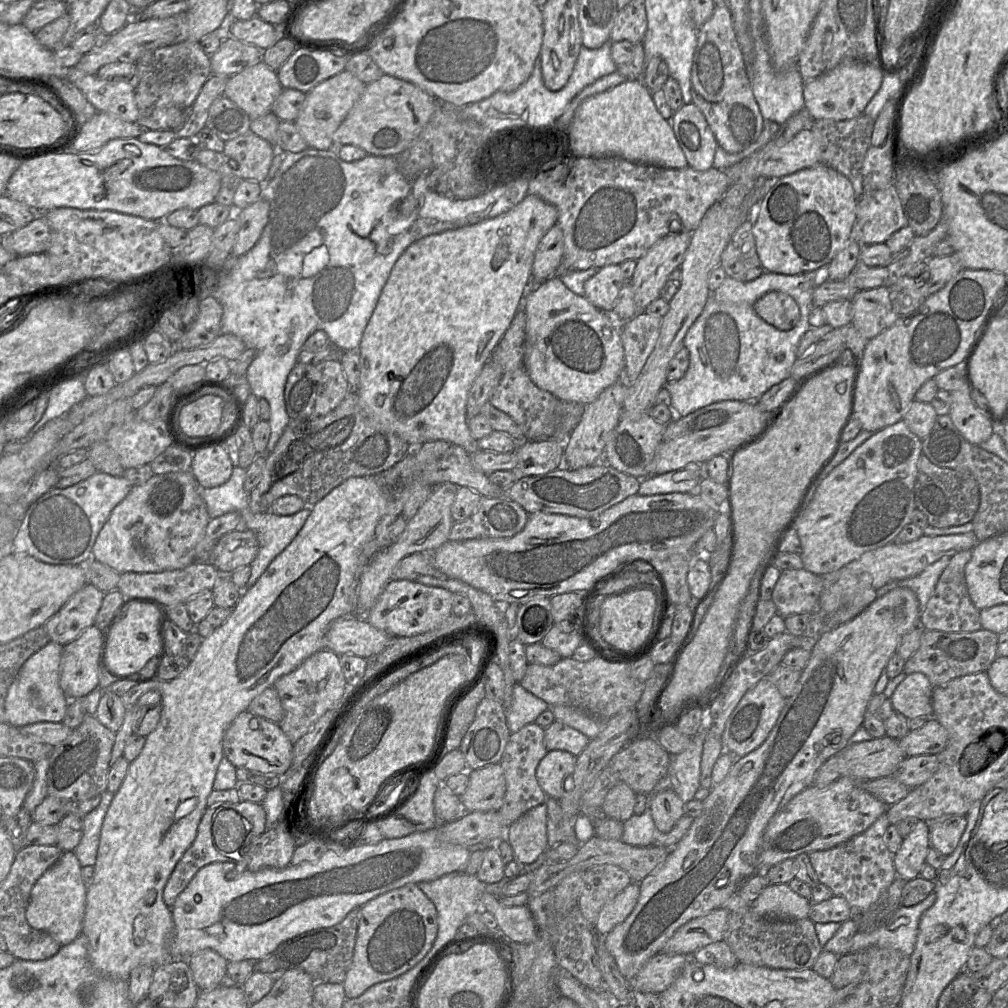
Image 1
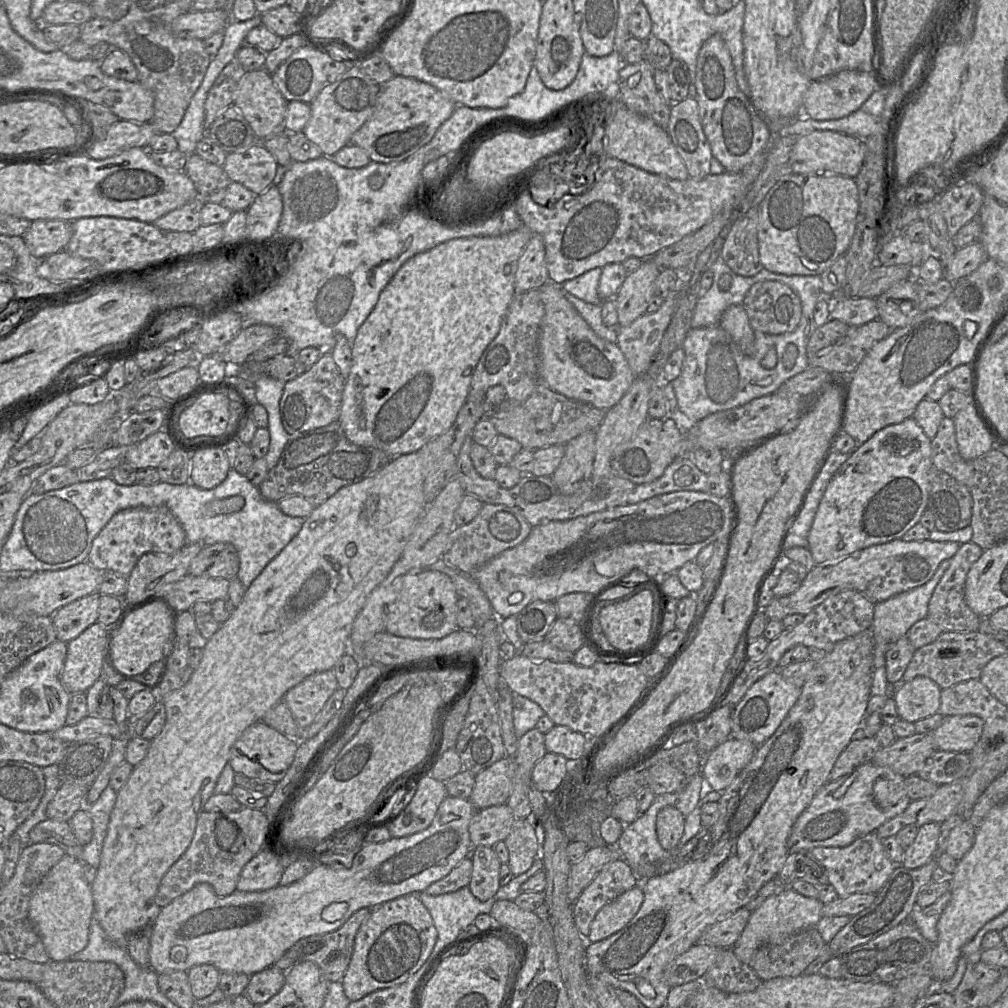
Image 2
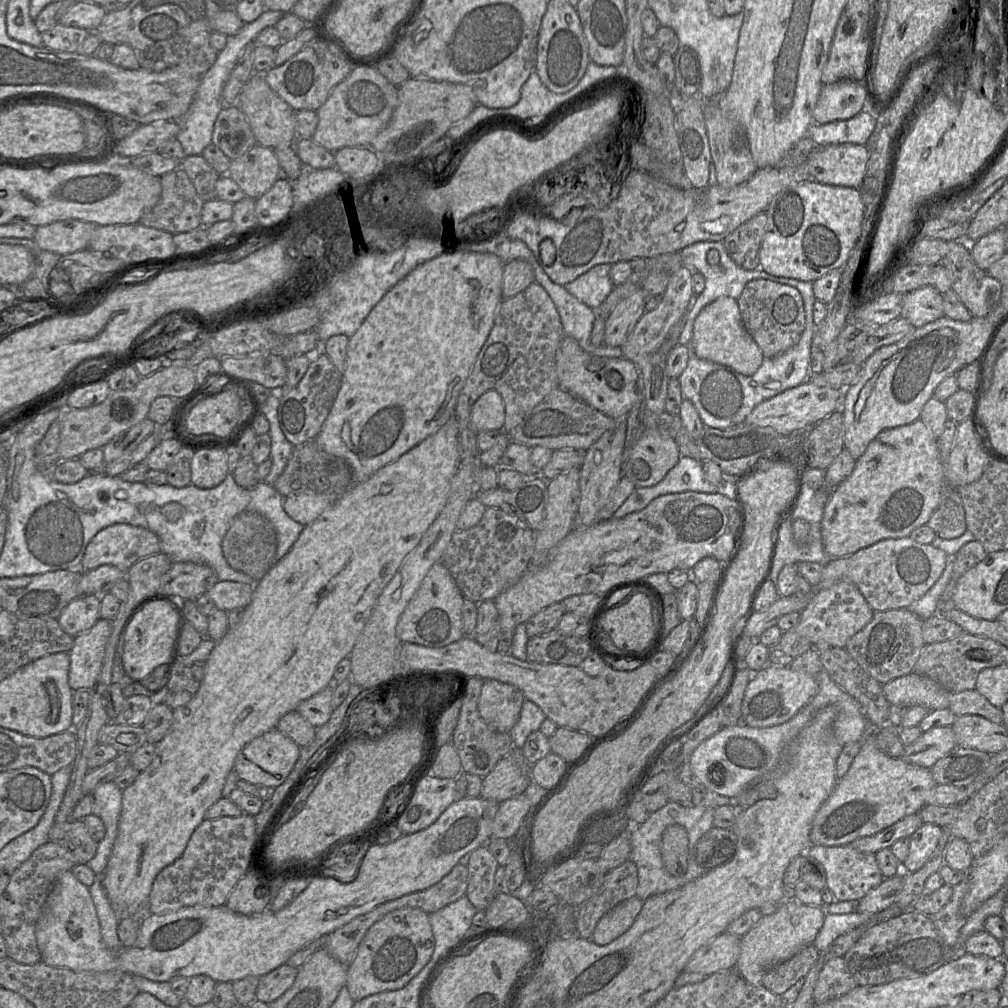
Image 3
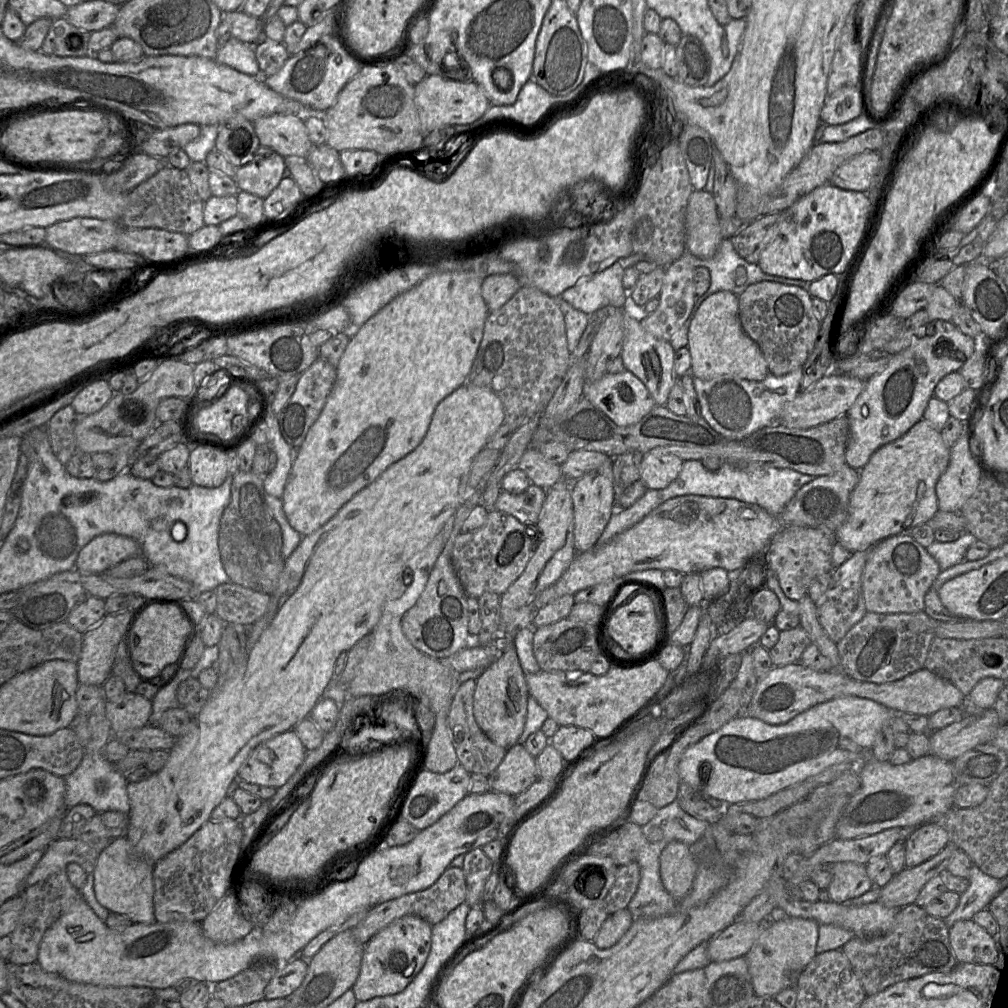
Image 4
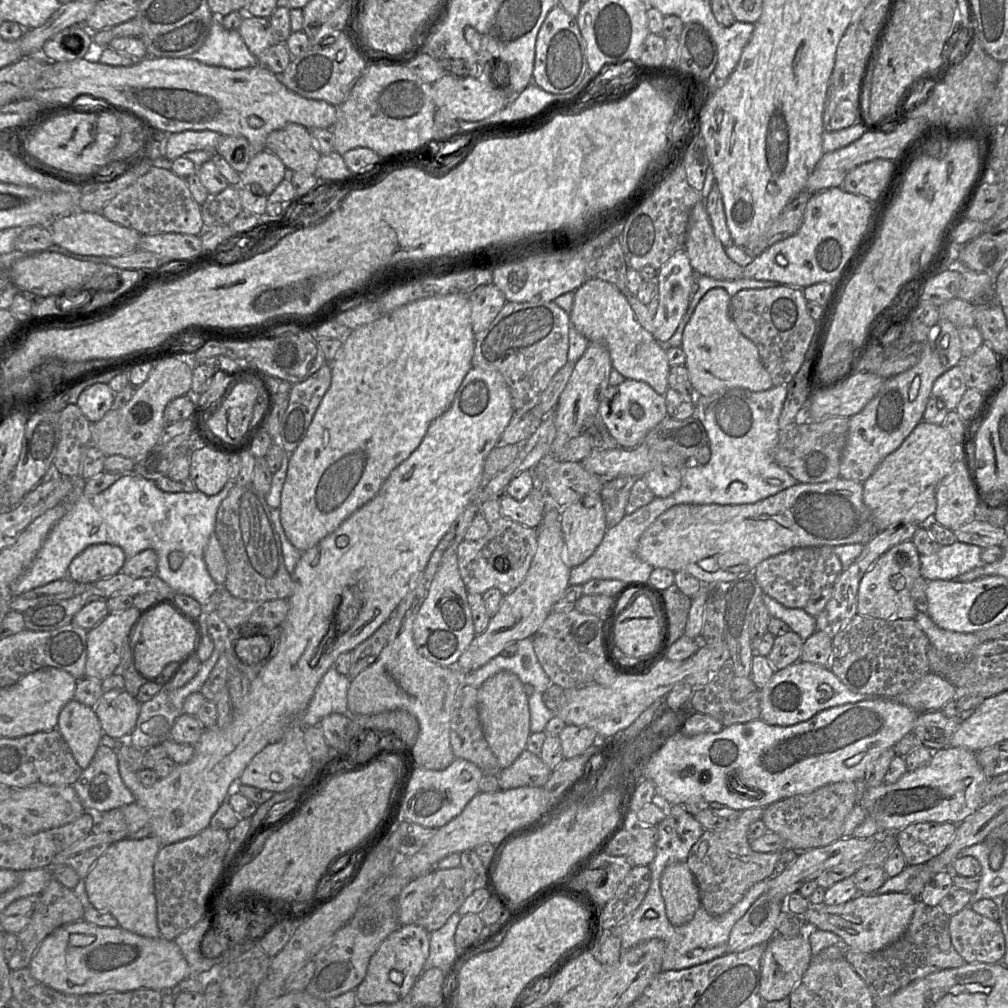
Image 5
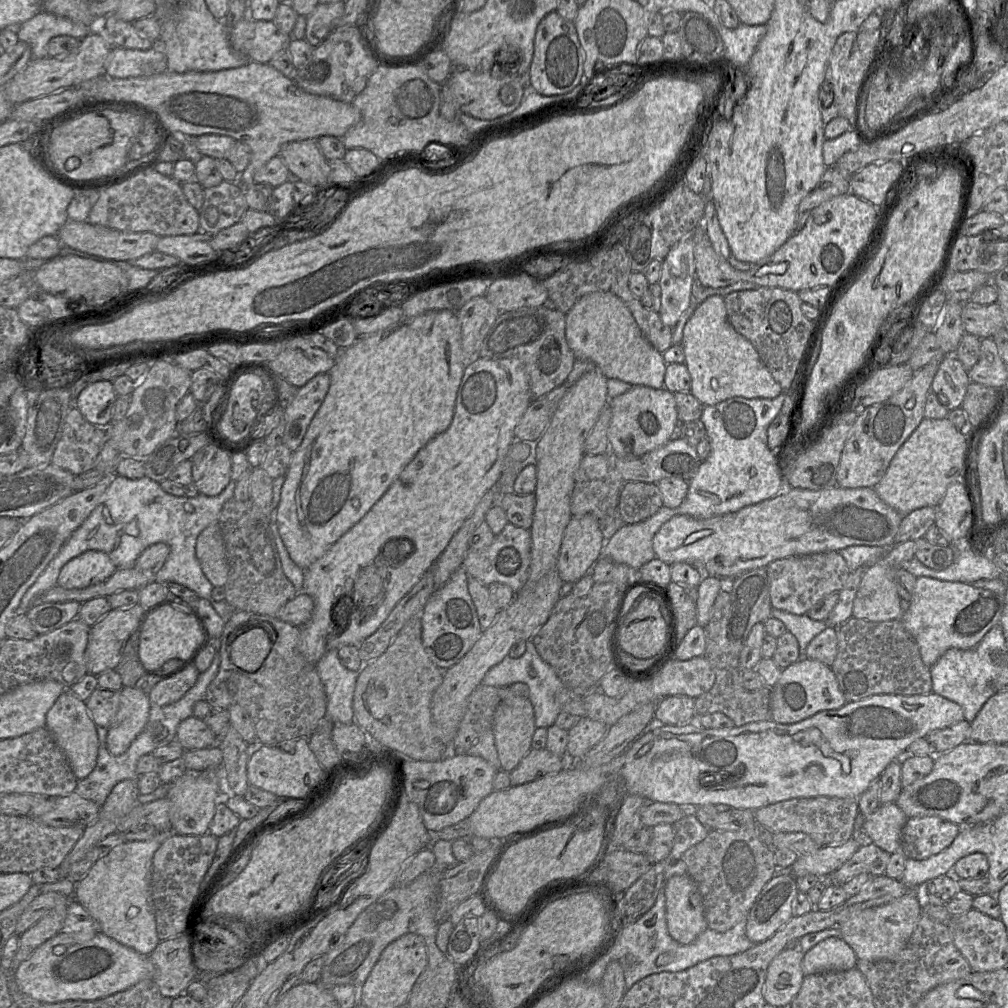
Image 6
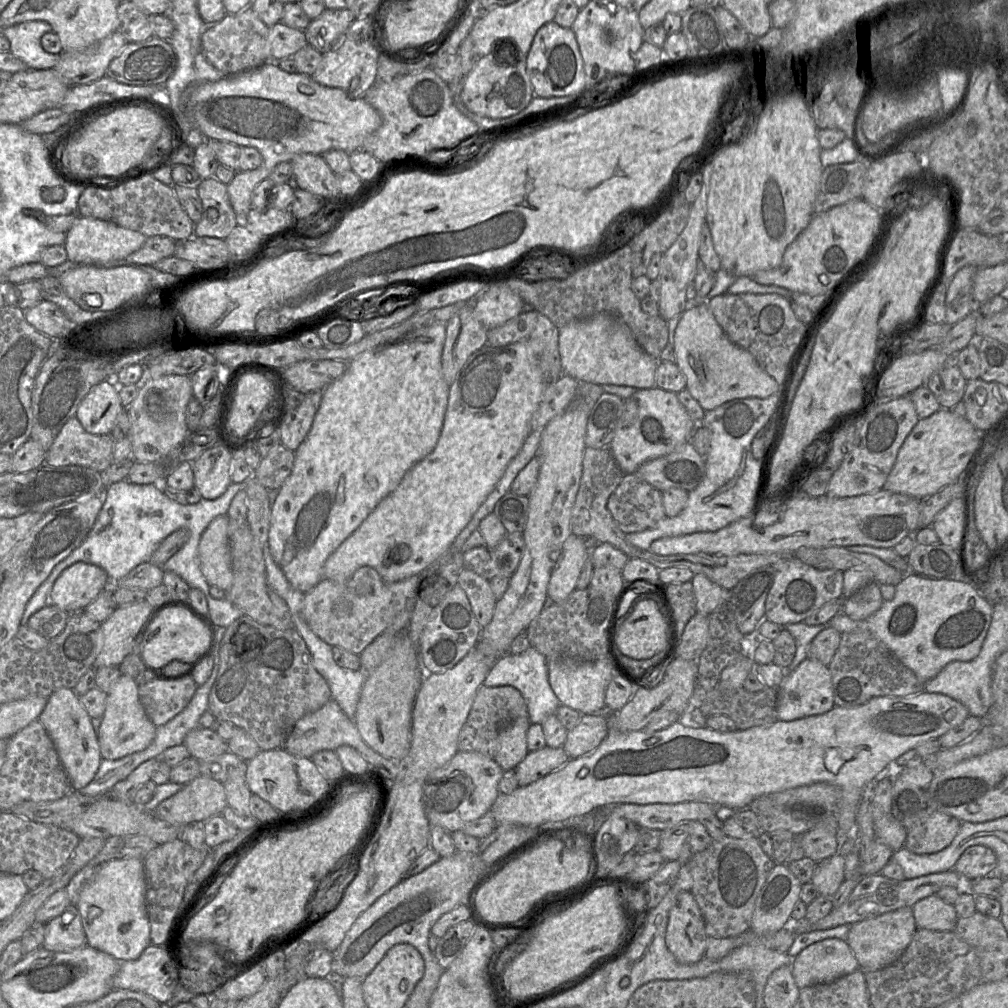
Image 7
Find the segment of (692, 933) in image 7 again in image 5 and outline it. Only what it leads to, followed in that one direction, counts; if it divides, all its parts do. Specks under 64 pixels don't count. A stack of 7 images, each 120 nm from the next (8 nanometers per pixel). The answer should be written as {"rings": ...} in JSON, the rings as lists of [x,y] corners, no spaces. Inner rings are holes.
{"rings":[[[686,861],[667,866],[660,886],[669,922],[679,927],[691,921],[701,902],[699,887]]]}

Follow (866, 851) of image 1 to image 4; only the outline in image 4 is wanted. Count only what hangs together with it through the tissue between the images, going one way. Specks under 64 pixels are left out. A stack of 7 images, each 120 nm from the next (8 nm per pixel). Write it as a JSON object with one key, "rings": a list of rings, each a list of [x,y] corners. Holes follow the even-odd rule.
{"rings":[[[837,862],[831,868],[833,877],[827,889],[832,902],[848,903],[874,887],[864,864]]]}

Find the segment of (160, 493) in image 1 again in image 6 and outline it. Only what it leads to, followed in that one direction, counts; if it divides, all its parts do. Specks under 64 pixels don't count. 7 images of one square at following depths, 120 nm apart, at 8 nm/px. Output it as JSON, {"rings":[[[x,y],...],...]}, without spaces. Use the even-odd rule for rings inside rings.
{"rings":[[[88,550],[67,562],[61,569],[57,585],[65,589],[81,589],[109,578],[117,567],[109,556]]]}

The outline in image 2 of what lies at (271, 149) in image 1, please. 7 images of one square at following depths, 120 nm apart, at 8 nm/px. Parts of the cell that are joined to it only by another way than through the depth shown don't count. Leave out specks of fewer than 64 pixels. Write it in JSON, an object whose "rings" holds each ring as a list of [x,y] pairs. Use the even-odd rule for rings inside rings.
{"rings":[[[259,141],[244,152],[227,154],[223,166],[231,182],[237,182],[256,195],[273,184],[278,163]]]}

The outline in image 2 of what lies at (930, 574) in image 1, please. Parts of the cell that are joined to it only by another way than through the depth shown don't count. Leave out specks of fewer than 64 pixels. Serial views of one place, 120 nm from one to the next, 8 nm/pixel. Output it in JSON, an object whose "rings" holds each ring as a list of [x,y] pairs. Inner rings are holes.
{"rings":[[[951,559],[942,561],[932,578],[922,586],[874,604],[873,622],[870,627],[870,630],[874,636],[874,670],[875,668],[885,665],[886,652],[889,647],[899,638],[905,636],[911,626],[927,616],[929,600],[935,587],[941,580],[946,570],[949,568],[950,564]]]}

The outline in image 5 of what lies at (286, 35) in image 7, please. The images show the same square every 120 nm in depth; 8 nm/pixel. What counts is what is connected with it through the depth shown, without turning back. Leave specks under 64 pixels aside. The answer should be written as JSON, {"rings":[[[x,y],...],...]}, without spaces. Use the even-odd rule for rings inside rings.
{"rings":[[[246,14],[238,32],[254,56],[259,56],[267,47],[275,43],[269,18]]]}

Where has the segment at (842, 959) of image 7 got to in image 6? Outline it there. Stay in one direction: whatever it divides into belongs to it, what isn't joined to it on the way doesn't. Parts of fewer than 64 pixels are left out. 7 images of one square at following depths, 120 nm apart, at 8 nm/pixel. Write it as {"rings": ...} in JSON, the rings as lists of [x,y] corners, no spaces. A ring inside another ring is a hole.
{"rings":[[[829,937],[804,954],[804,976],[831,971],[847,971],[856,968],[858,958],[853,949],[841,937]]]}

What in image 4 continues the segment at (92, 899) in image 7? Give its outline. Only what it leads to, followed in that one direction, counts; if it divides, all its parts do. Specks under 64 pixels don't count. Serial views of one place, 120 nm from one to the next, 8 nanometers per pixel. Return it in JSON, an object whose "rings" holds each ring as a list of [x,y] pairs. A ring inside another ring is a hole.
{"rings":[[[126,837],[111,840],[108,846],[99,854],[93,871],[94,892],[97,901],[110,913],[126,916],[133,924],[142,923],[151,925],[156,923],[154,916],[154,864],[146,857],[140,855]]]}

